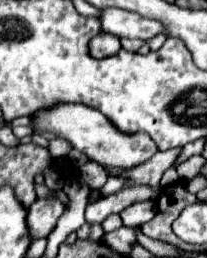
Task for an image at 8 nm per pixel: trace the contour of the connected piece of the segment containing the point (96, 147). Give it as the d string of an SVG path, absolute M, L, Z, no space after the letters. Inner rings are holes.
M59 104L49 110L41 110L33 118L33 126L37 132L51 132L55 136L61 136L73 144L79 152L87 154L91 160L95 160L101 166L113 166L113 168L135 168L149 160L155 152L157 146L145 132L137 134L125 134L113 126L113 122L97 112L95 108L83 106L83 104Z

